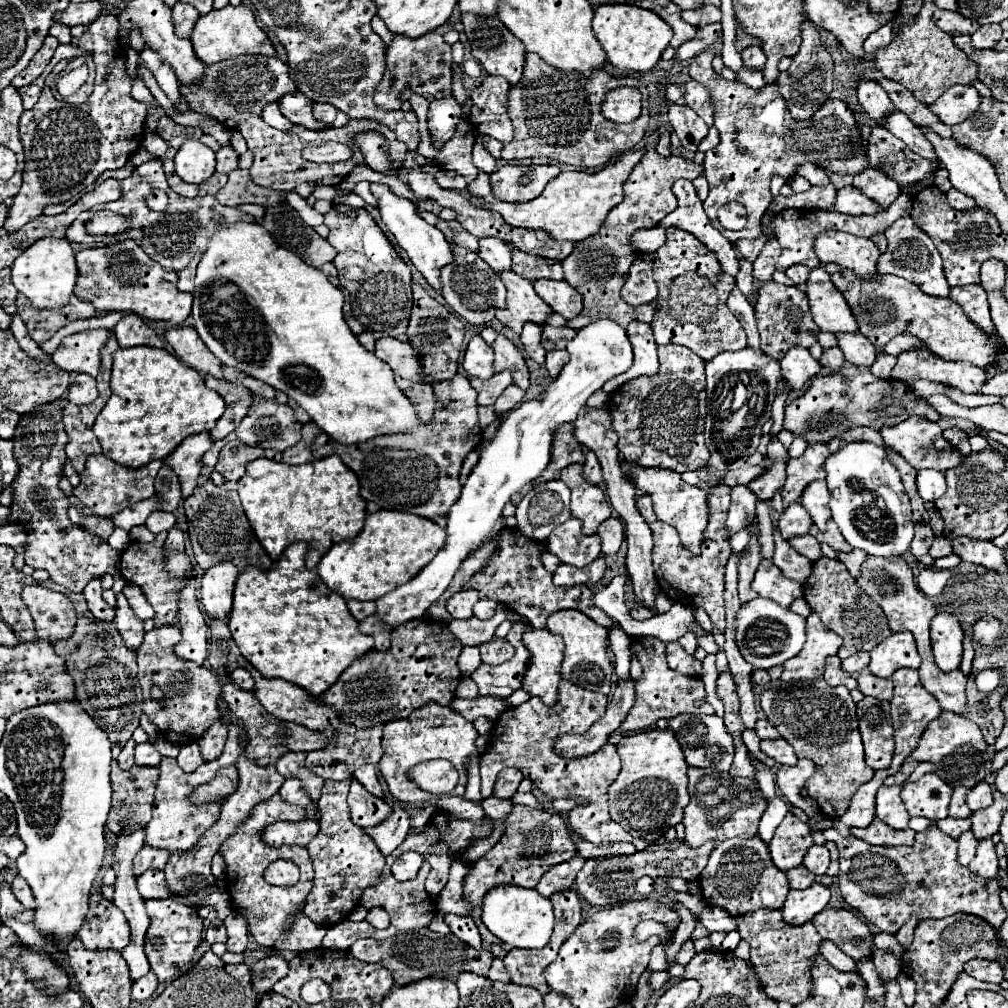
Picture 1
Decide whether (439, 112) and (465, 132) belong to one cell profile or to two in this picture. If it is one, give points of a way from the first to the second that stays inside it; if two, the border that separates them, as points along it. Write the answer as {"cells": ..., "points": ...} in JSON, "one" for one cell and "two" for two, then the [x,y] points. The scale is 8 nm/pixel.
{"cells":"two","points":[[431,103],[430,110],[428,110],[428,128],[430,129],[431,137],[438,144],[450,141],[450,138],[453,138],[459,119],[463,117]]}

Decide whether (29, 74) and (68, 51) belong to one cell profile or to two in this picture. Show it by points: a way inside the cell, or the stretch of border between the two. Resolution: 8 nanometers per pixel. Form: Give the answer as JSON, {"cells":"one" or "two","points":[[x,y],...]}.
{"cells":"two","points":[[48,69],[48,64],[50,63],[50,60],[52,59],[52,56],[54,55],[56,48],[59,46],[59,43]]}

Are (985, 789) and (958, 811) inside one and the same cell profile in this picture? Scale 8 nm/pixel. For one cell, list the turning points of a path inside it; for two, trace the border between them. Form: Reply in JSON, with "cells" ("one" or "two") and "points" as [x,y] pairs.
{"cells":"two","points":[[972,812],[970,808],[968,808],[968,805],[966,804],[966,796],[973,790],[973,787]]}

